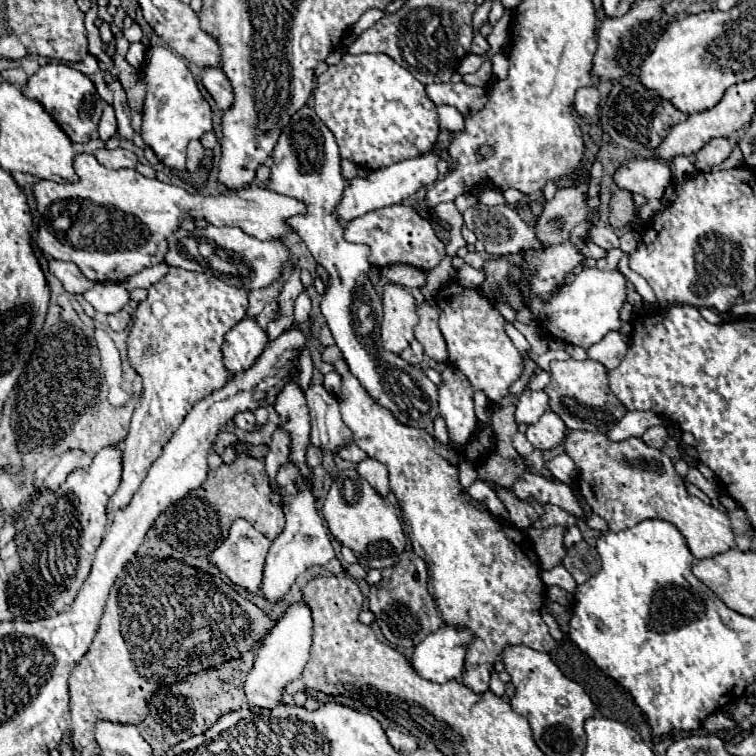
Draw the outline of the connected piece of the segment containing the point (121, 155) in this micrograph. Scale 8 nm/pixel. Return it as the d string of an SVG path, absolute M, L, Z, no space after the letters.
M103 147L103 149L97 149L93 155L101 165L105 165L109 169L133 169L137 165L135 153L131 153L127 149L121 149L121 147L113 149L113 151Z

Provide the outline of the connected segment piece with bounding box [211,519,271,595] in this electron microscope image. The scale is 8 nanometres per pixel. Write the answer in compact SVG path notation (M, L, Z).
M237 519L223 545L211 553L211 563L229 577L233 585L257 595L269 547L271 541L249 541L249 523Z

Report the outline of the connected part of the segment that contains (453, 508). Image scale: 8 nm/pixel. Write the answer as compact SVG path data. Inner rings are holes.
M345 359L335 361L333 367L343 381L339 395L343 423L353 431L353 441L359 449L363 449L371 459L377 459L379 463L387 465L389 487L399 501L405 525L411 529L409 537L413 551L427 563L429 593L441 619L449 627L461 627L473 633L473 641L467 645L465 653L461 683L473 693L483 695L485 691L489 691L493 663L501 657L505 645L527 645L535 651L545 653L555 647L555 639L549 635L549 629L541 619L545 585L541 579L543 569L539 555L535 553L527 533L507 521L501 521L491 511L479 507L479 503L461 487L459 469L435 451L435 439L425 429L415 429L401 423L389 409L379 405L359 383L359 379L349 371Z

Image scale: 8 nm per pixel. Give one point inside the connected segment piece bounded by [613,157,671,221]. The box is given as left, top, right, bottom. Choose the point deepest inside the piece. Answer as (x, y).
(649, 177)

